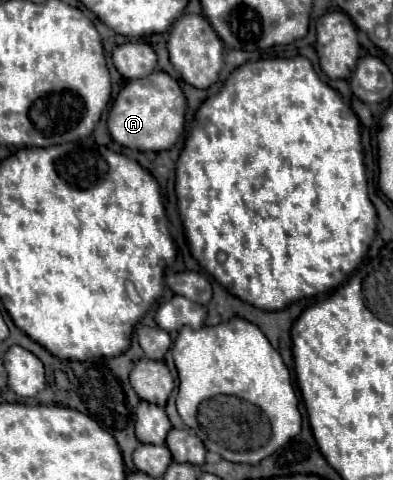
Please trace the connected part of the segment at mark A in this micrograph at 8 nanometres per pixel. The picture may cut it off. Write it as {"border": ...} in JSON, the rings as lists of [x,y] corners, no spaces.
{"border":[[[154,71],[146,79],[128,81],[126,87],[118,93],[108,115],[108,131],[122,147],[158,153],[170,149],[178,141],[184,131],[184,115],[186,97],[180,85],[168,73]]]}

